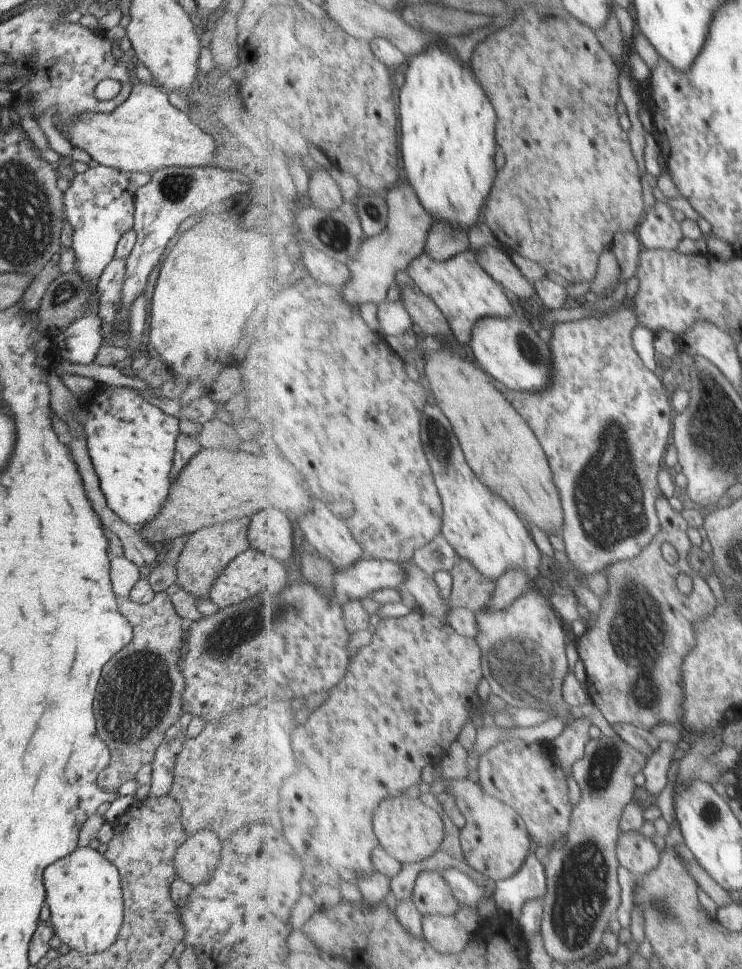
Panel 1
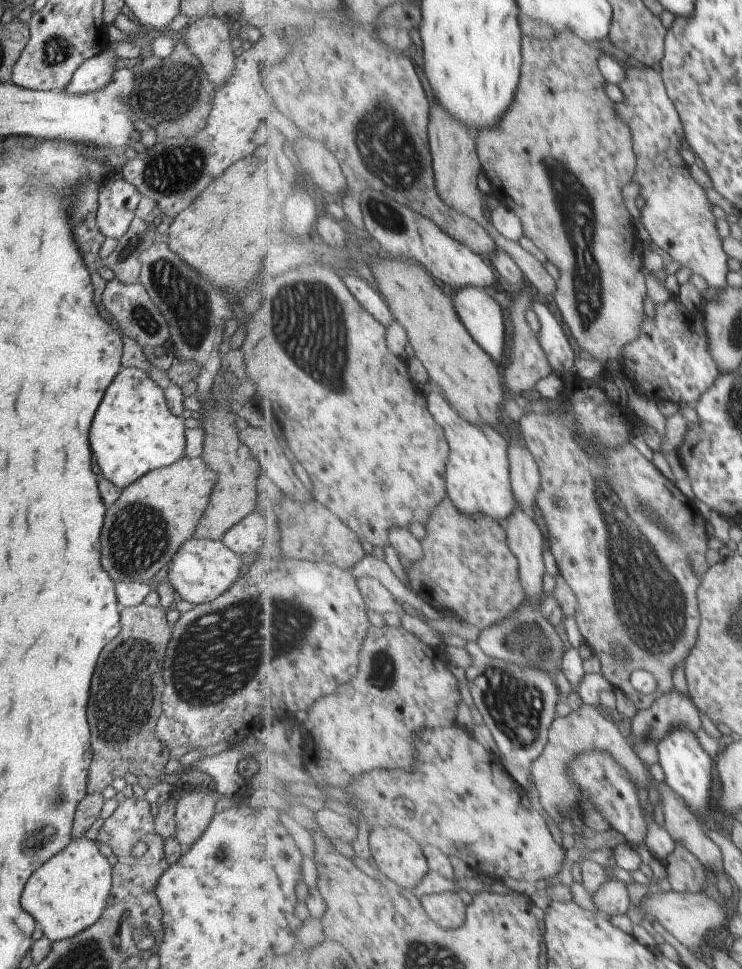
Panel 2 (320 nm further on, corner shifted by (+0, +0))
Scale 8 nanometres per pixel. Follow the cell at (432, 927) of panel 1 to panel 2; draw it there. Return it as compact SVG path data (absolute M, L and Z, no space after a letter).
M455 891L429 893L422 896L429 916L443 928L459 928L465 924L467 906Z

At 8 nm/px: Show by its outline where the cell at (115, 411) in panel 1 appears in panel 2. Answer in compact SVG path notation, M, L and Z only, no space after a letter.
M120 367L111 384L107 386L89 426L89 450L91 454L95 452L95 462L101 474L109 478L109 482L117 488L123 488L150 470L173 464L183 456L184 416L184 412L178 416L172 414L168 409L164 390L149 378L147 373L138 368Z

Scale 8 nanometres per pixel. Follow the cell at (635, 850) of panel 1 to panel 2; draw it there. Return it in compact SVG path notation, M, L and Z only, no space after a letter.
M619 880L603 884L593 896L593 900L598 909L597 912L607 918L627 914L629 906L631 906L631 898L627 894L627 886Z

